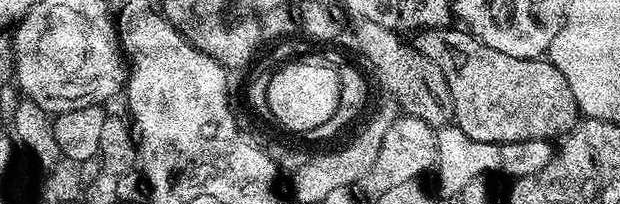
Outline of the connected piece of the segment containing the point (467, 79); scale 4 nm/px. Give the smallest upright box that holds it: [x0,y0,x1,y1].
[414,28,582,142]

